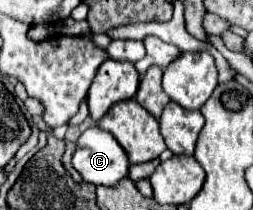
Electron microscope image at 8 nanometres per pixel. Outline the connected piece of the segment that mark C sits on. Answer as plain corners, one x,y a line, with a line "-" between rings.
94,126
82,132
82,136
78,138
78,148
72,156
72,166
80,172
82,180
94,186
116,186
122,178
128,176
128,156
124,152
124,148
116,142
116,138
110,132
104,132
102,128

